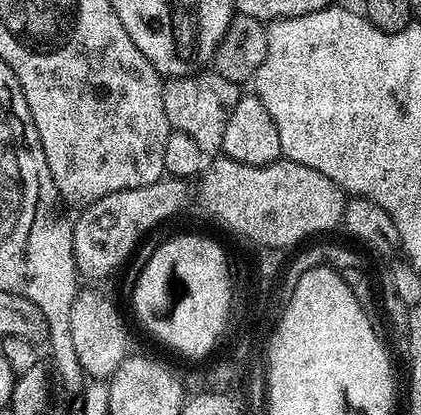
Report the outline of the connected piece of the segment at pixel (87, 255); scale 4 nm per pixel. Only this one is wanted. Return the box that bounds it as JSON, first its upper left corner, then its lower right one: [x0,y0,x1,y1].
[72,179,186,277]

